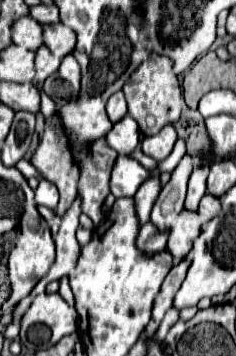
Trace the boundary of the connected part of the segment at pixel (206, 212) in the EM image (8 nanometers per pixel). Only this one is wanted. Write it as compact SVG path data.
M204 195L202 201L200 201L200 207L198 207L198 215L202 219L202 223L210 223L216 215L220 213L220 201L216 197L210 197L210 195Z

